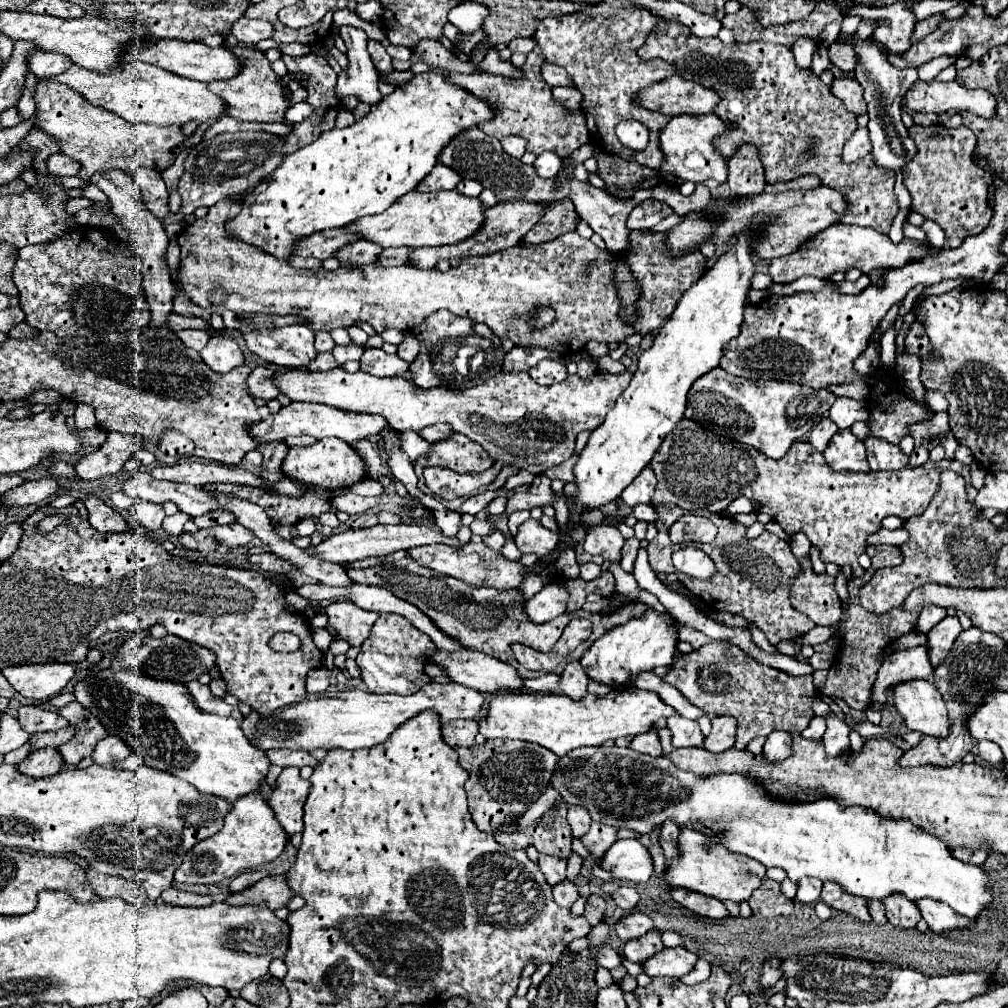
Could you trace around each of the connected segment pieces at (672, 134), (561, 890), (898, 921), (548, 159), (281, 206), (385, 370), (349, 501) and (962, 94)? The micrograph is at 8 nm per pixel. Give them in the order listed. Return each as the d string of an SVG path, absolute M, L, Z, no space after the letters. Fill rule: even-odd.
M714 113L672 117L672 121L660 133L660 147L666 155L662 169L660 169L662 179L672 185L680 185L684 181L702 183L706 179L714 179L720 185L726 183L728 161L724 157L720 157L720 153L716 153L716 147L714 147L714 139L726 131L728 131L728 125L724 125L724 121L720 121L720 117L716 117Z
M564 879L562 883L556 883L556 885L552 887L552 891L554 891L554 901L556 901L560 907L572 907L574 901L578 899L578 889L576 889L576 885L574 885L572 881L568 881L568 879Z
M892 895L884 899L884 905L886 905L888 921L894 927L914 929L916 923L922 919L920 909L916 909L916 905L912 905L912 901L908 901L904 895Z
M544 151L542 155L538 155L538 159L534 161L534 167L536 167L536 173L544 179L548 177L556 177L560 167L562 167L562 159L556 157L556 153L552 151Z
M436 67L414 75L406 85L400 85L394 93L382 97L366 117L354 121L350 127L334 127L324 131L312 145L286 155L276 173L272 173L268 181L256 187L256 191L246 195L238 217L228 221L228 231L234 237L274 255L276 259L288 259L294 241L300 237L332 227L342 227L358 217L386 211L404 193L416 189L416 185L438 163L444 145L448 145L456 133L464 133L464 129L492 121L496 115L496 109L492 109L488 101L480 101L480 97L472 97L472 93L468 93L464 87L452 85L448 81L448 73L448 69Z
M366 347L360 359L360 369L376 377L396 377L408 371L408 363L398 355L388 355L376 347Z
M346 493L336 499L330 499L330 507L338 509L338 511L346 511L352 517L368 513L378 503L380 503L380 497L362 497L362 495L354 495L354 493Z
M916 81L906 93L906 107L920 113L970 111L978 117L992 119L996 115L996 99L986 89L966 89L956 81Z

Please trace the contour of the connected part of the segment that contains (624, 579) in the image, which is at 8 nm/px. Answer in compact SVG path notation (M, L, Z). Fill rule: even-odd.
M610 563L610 571L612 571L614 577L616 577L616 591L618 591L618 593L630 597L632 601L642 601L642 603L648 603L648 605L656 605L656 611L658 611L660 615L666 615L666 609L658 603L658 599L656 599L652 593L640 589L638 583L636 583L636 579L634 579L630 573L622 571L618 563Z

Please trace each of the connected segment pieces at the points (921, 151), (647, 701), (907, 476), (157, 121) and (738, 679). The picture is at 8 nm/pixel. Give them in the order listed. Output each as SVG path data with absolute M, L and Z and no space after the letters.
M912 125L910 137L916 141L918 153L904 167L904 185L912 193L912 211L936 221L946 231L944 249L960 247L970 235L978 235L992 219L992 207L988 207L988 187L992 185L992 173L972 165L972 153L976 149L976 135L966 125L948 129L944 125Z
M628 685L628 689L616 689L606 697L586 695L584 699L570 699L566 695L544 695L544 693L504 693L490 699L488 717L480 719L480 733L486 739L520 739L538 743L558 757L578 747L596 747L608 739L634 737L652 729L660 717L678 715L676 709L664 705L656 693L648 693Z
M686 417L664 437L650 463L658 477L652 505L666 503L688 511L706 509L718 513L738 495L746 495L754 507L766 511L774 521L778 521L788 535L806 533L812 545L820 549L820 559L824 563L836 563L840 567L850 565L855 574L861 567L858 557L868 547L866 539L882 529L882 519L886 515L908 519L924 513L938 489L942 471L952 469L966 479L970 501L974 501L978 493L970 483L970 467L954 459L926 461L916 469L906 467L896 473L836 473L828 467L822 453L816 453L808 441L796 441L790 451L776 461L758 449L720 437Z
M124 63L112 75L100 75L78 65L72 65L66 73L50 77L50 81L64 83L86 97L92 105L104 107L130 123L152 123L152 125L184 125L188 121L220 121L228 115L228 109L220 97L216 97L206 83L176 77L176 73L166 73L156 65L148 63Z
M712 641L688 655L680 655L668 673L662 677L674 685L692 705L712 715L732 715L738 719L738 735L734 747L746 749L756 737L768 737L774 729L792 733L804 731L814 717L812 705L822 701L814 691L812 675L788 675L780 669L758 663L736 645L722 645Z

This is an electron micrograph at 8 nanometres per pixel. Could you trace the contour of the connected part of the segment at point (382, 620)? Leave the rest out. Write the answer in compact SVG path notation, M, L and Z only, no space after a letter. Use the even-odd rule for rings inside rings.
M382 613L372 627L372 633L360 647L356 663L362 671L362 679L372 693L396 693L396 695L412 695L420 687L424 687L430 677L424 673L428 663L428 653L432 653L436 645L424 633L420 633L410 621L394 613Z

